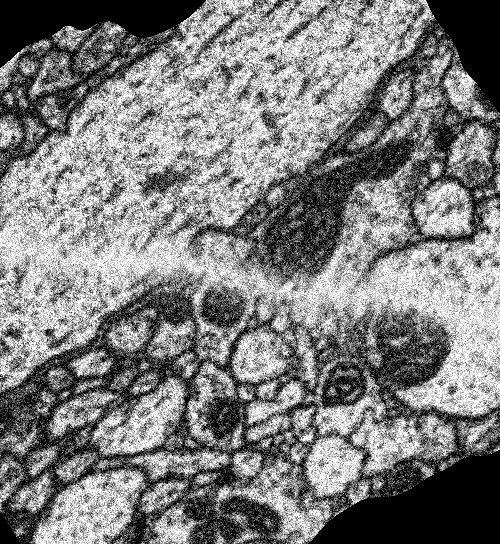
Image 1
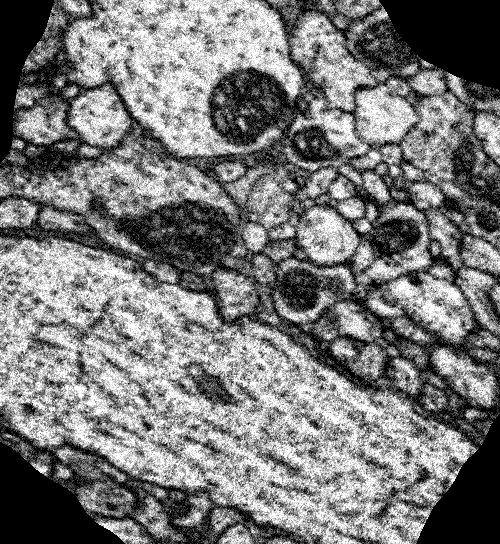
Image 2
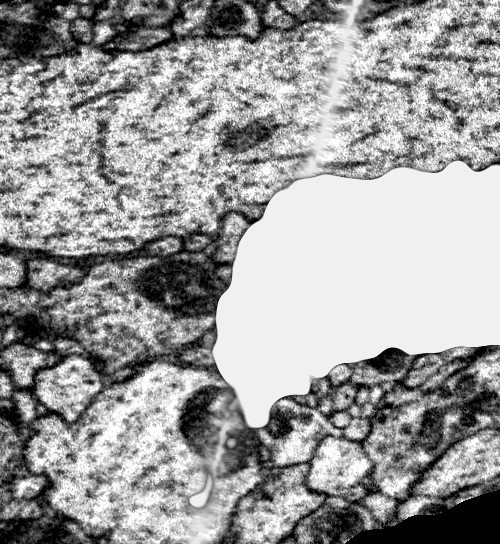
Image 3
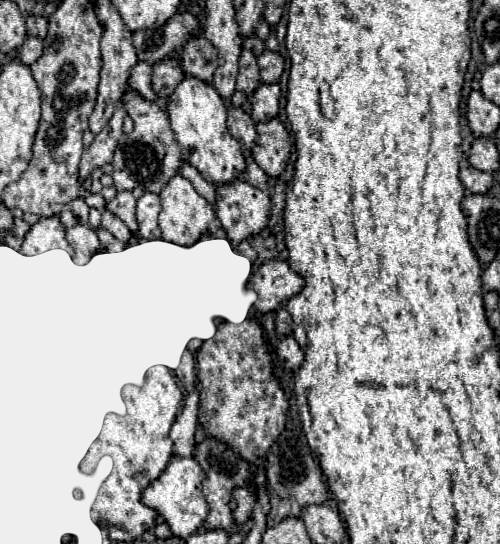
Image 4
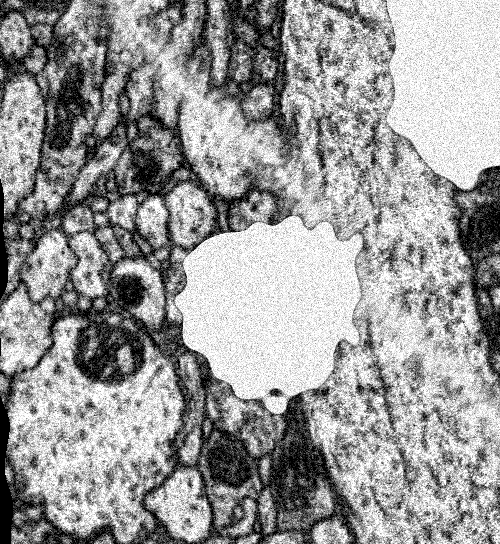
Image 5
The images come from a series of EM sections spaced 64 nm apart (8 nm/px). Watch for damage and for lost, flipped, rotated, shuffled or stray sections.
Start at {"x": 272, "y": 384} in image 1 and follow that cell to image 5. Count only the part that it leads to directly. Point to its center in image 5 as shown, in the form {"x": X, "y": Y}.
{"x": 123, "y": 213}

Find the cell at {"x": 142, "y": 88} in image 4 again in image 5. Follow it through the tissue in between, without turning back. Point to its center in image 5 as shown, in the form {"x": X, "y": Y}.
{"x": 139, "y": 87}

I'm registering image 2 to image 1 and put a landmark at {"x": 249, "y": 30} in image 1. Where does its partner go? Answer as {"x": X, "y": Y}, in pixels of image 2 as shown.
{"x": 33, "y": 376}

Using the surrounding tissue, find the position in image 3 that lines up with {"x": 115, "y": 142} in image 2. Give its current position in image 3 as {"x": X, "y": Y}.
{"x": 92, "y": 361}

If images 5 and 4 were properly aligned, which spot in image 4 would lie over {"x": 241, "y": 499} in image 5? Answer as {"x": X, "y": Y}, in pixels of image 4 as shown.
{"x": 235, "y": 493}

